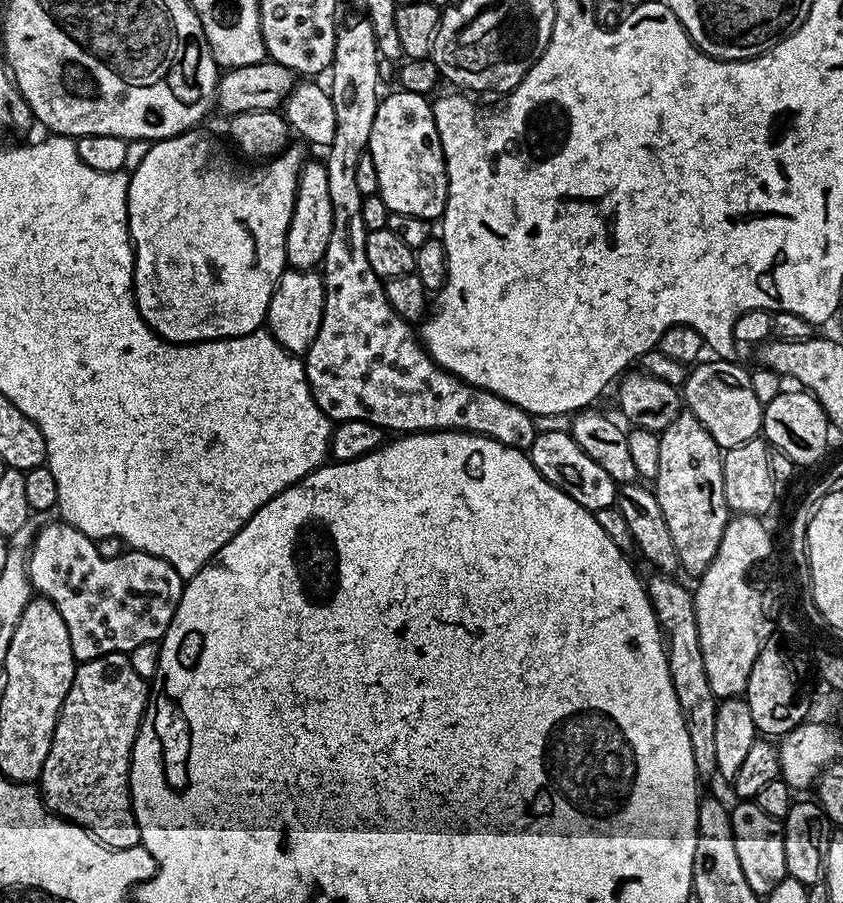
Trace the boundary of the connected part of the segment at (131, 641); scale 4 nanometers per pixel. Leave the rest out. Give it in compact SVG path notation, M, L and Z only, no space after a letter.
M49 522L36 533L36 540L28 552L28 577L43 599L58 606L58 614L62 614L62 622L66 622L66 630L70 630L72 653L80 662L115 652L127 654L142 646L142 642L163 640L185 586L174 566L162 558L135 550L121 551L114 558L102 558L97 541L63 522Z

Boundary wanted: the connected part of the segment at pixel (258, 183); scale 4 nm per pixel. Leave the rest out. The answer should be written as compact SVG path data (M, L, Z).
M200 130L184 132L181 136L171 136L169 140L158 140L151 145L152 148L140 160L140 165L136 169L131 169L130 179L128 181L128 233L132 235L132 251L135 252L134 270L132 271L132 293L136 299L136 308L142 314L142 318L146 321L154 331L157 332L164 340L168 340L172 344L198 344L201 340L227 340L230 336L245 336L251 332L257 331L265 323L268 315L268 307L270 306L270 298L272 291L276 288L276 283L280 280L280 275L286 270L286 234L290 226L290 218L294 214L294 202L296 201L296 191L298 190L298 178L300 177L300 169L306 163L306 157L299 152L295 146L289 146L284 149L278 156L273 156L267 162L256 162L252 168L240 168L236 172L236 164L232 160L228 160L228 156L211 140L208 136L203 136Z

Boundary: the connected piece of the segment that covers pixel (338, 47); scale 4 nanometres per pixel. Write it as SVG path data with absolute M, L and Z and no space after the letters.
M367 15L341 19L336 29L334 58L330 69L332 84L330 95L334 102L336 130L334 142L327 145L328 160L323 161L326 182L330 182L330 206L332 225L330 226L330 246L322 265L324 278L324 309L322 326L318 326L318 338L308 347L303 357L304 373L312 388L314 402L333 422L341 420L361 420L383 428L392 434L411 434L413 432L472 432L475 436L488 436L491 440L502 442L511 448L531 449L536 437L534 417L506 402L490 390L475 388L457 376L451 376L445 368L432 361L432 355L424 349L423 343L412 333L413 325L400 317L386 298L384 281L378 279L366 258L366 238L370 224L364 221L366 198L360 193L356 172L358 158L368 151L370 130L374 130L374 114L378 114L381 97L376 96L380 88L380 64L382 57L378 42L374 38L374 26L370 26Z

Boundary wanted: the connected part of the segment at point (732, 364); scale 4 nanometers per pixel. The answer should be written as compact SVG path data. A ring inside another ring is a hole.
M708 358L697 363L685 375L682 389L682 404L692 413L698 422L714 438L721 450L742 446L742 442L750 442L750 438L761 435L764 426L764 405L760 404L754 394L754 386L750 386L751 371L736 364L735 359L722 360Z

